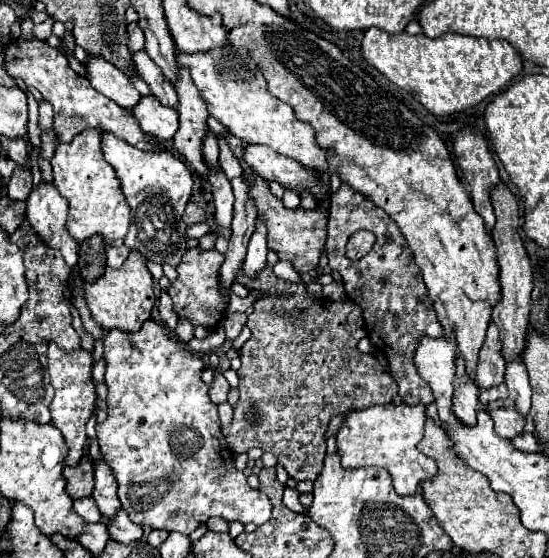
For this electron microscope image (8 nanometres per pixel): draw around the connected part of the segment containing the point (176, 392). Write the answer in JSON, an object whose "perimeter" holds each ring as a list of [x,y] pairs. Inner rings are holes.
{"perimeter":[[[153,319],[145,321],[137,333],[111,329],[103,343],[107,359],[105,381],[109,387],[109,409],[107,419],[97,423],[97,439],[105,461],[113,469],[119,485],[119,499],[129,519],[143,527],[177,531],[183,535],[193,533],[201,523],[207,523],[207,519],[215,515],[225,521],[255,525],[267,523],[271,519],[273,505],[265,493],[253,491],[247,477],[233,465],[233,454],[221,435],[217,405],[209,399],[209,387],[201,379],[205,369],[203,359],[193,355],[185,345],[173,341]]]}

